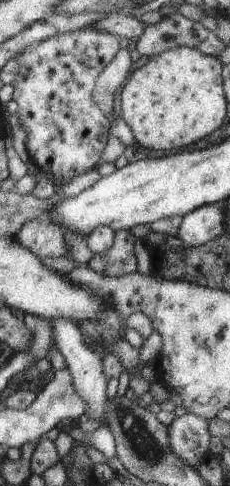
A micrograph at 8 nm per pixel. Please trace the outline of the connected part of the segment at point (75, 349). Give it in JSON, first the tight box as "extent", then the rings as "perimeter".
{"extent":[50,318,108,420],"perimeter":[[[65,318],[50,319],[52,327],[52,336],[55,348],[58,349],[64,358],[72,375],[72,382],[76,392],[85,400],[87,410],[84,419],[100,420],[107,407],[108,398],[105,394],[108,378],[103,369],[102,357],[97,352],[89,349],[84,343],[84,337],[81,330],[73,320]]]}

